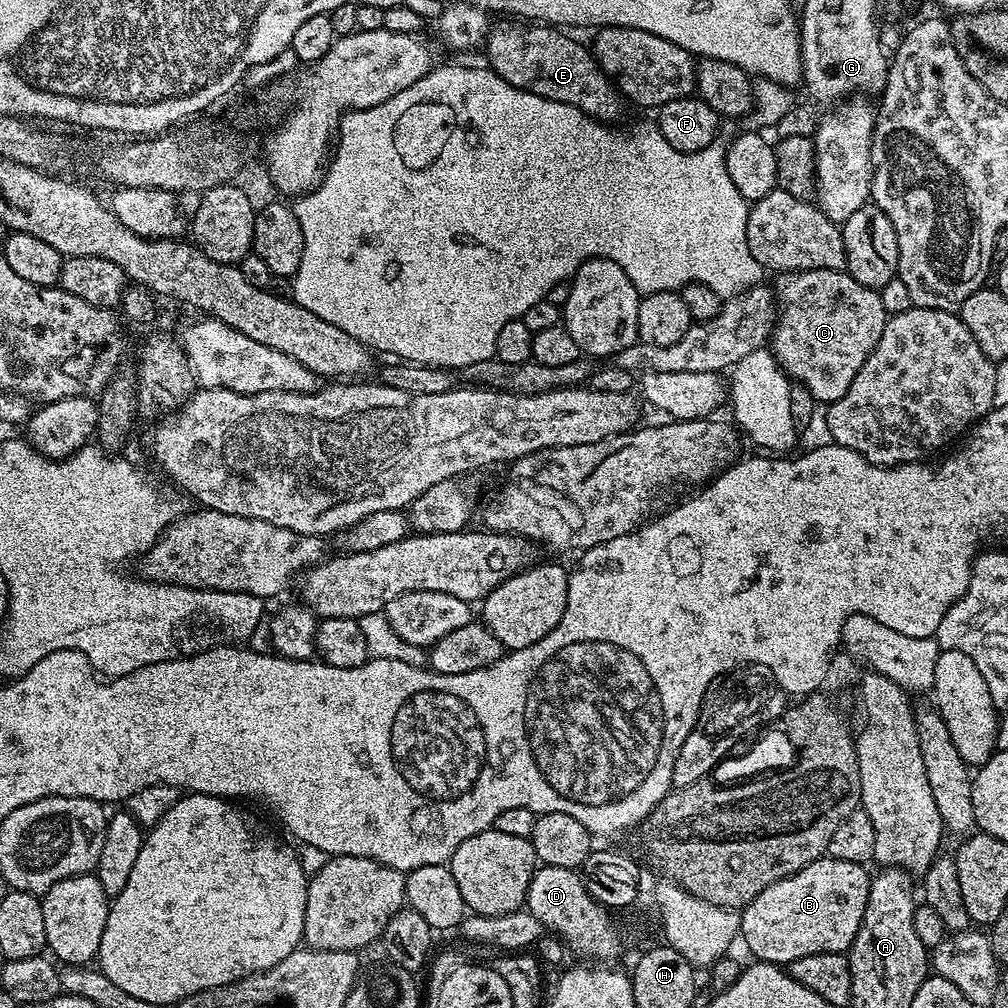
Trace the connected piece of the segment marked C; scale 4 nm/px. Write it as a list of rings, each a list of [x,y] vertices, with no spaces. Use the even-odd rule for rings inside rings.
[[[810,270],[809,272],[782,272],[775,277],[774,295],[778,301],[778,315],[770,337],[770,351],[783,368],[785,375],[795,383],[806,386],[821,405],[833,404],[854,382],[854,374],[862,370],[862,362],[870,358],[878,338],[889,327],[888,311],[882,306],[882,298],[875,288],[854,282],[847,271]]]

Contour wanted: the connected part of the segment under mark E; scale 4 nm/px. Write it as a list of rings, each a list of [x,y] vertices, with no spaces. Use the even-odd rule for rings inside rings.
[[[520,22],[500,24],[489,31],[482,52],[488,55],[487,67],[497,72],[510,86],[562,102],[582,110],[593,120],[616,122],[622,97],[613,81],[600,68],[595,55],[567,31],[552,26],[525,26]]]

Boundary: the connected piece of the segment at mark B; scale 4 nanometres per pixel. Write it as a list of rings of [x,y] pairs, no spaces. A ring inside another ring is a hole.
[[[821,858],[810,862],[792,876],[766,886],[766,890],[762,890],[762,894],[758,894],[758,898],[754,898],[754,902],[747,904],[739,913],[739,935],[742,942],[744,940],[745,946],[756,955],[753,957],[757,961],[781,966],[790,965],[798,958],[806,958],[806,954],[847,953],[866,914],[866,898],[870,883],[870,872],[866,869],[868,868],[864,864]]]

